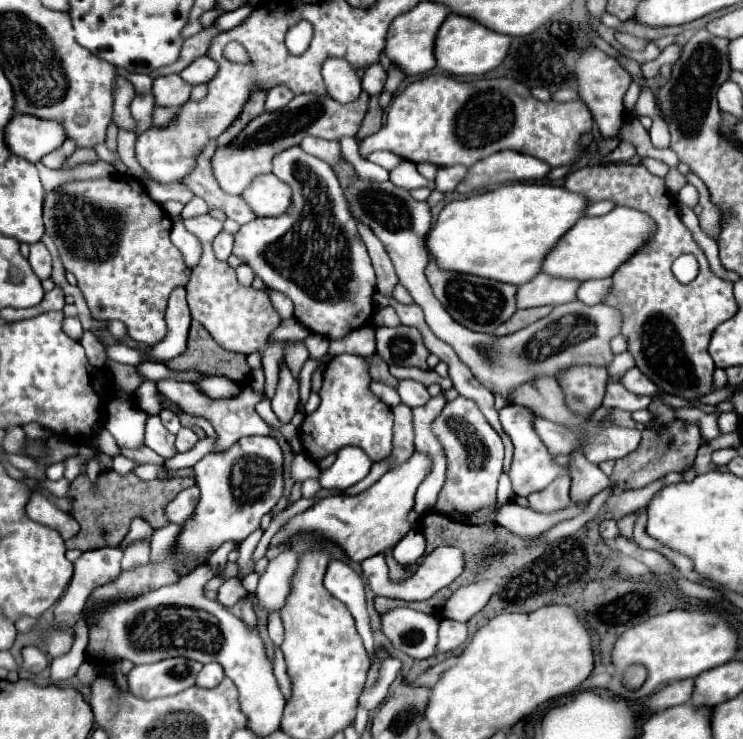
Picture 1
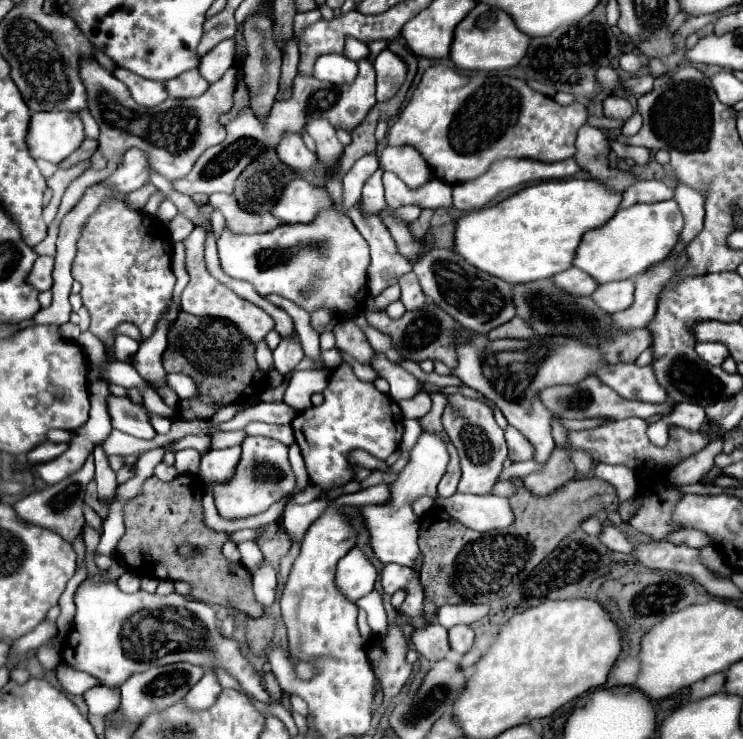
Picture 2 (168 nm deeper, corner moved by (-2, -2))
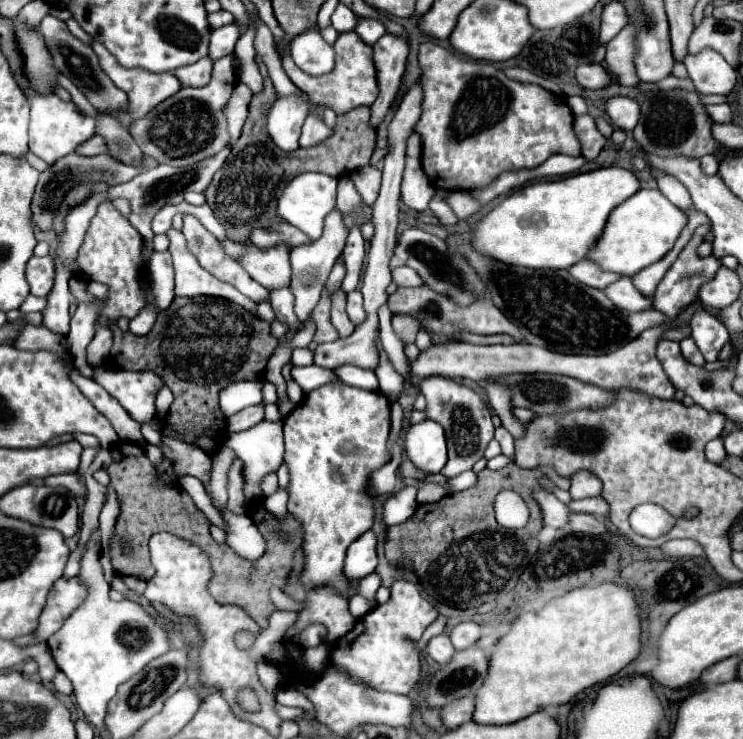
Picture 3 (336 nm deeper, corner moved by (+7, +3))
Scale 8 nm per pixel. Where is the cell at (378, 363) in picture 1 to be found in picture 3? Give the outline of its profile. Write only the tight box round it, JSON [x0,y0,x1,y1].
[331,287,355,337]

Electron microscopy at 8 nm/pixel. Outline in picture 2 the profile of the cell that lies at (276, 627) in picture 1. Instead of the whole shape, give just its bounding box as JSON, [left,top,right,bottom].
[278,544,300,590]

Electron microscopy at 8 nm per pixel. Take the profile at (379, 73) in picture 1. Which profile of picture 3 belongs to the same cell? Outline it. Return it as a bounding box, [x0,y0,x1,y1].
[371,33,409,129]

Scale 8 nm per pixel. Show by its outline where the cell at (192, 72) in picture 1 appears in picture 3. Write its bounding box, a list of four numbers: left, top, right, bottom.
[209,23,241,59]

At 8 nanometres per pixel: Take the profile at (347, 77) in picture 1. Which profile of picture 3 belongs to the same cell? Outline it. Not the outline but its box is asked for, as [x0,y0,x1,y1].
[291,31,335,75]

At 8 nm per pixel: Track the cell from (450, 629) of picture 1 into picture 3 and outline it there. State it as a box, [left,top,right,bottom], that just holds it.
[451,623,481,651]

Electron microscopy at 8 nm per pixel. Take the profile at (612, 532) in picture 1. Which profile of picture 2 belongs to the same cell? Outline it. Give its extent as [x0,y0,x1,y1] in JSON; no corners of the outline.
[580,518,604,536]

